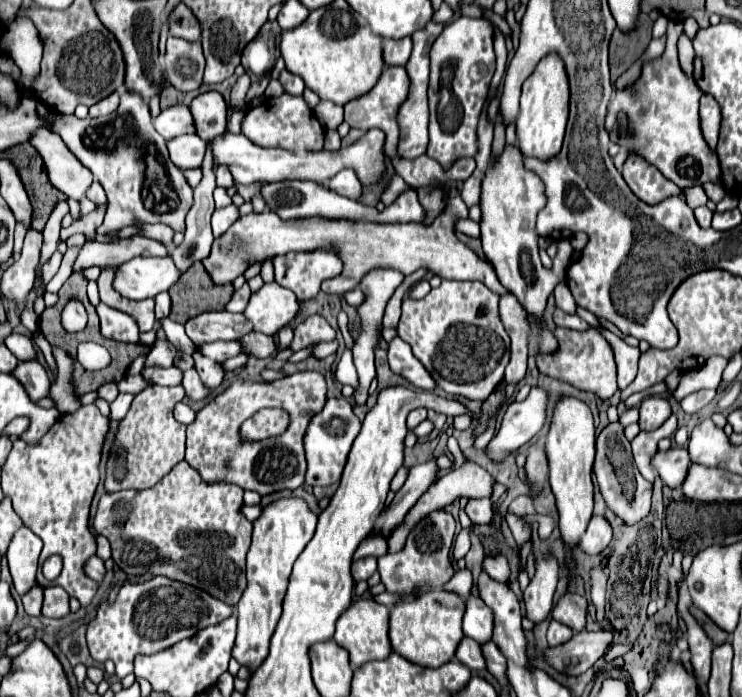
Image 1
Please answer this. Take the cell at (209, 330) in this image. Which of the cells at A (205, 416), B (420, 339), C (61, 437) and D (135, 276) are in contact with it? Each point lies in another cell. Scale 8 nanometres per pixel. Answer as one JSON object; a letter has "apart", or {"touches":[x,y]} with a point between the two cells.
{"A":"apart","B":"apart","C":"apart","D":"apart"}

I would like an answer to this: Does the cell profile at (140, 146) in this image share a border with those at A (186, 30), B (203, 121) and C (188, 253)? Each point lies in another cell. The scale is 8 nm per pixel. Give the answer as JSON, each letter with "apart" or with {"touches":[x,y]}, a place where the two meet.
{"A":"apart","B":"apart","C":{"touches":[189,210]}}

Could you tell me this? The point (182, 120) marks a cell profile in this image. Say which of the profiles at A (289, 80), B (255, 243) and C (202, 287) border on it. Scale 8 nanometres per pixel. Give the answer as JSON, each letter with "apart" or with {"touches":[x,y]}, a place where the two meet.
{"A":"apart","B":"apart","C":"apart"}

